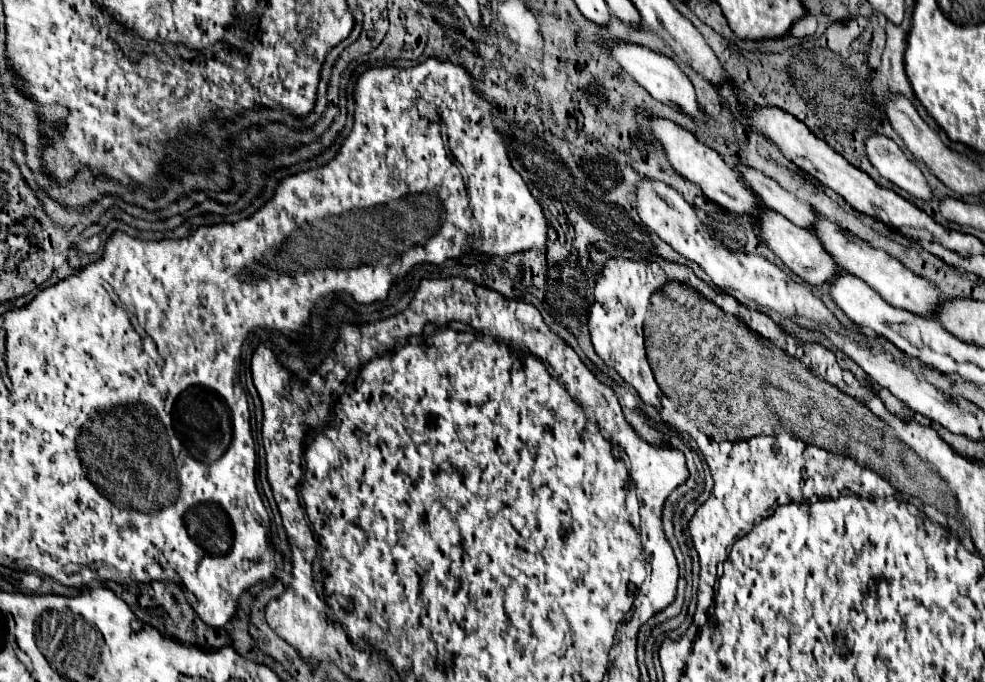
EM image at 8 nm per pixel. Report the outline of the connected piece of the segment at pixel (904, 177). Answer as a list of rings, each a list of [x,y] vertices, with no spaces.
[[[873,135],[865,141],[865,151],[871,165],[881,173],[881,177],[889,179],[897,187],[905,189],[907,193],[923,201],[933,199],[933,191],[927,179],[923,177],[921,169],[915,165],[913,159],[909,159],[901,151],[901,147],[893,139],[883,135]]]

